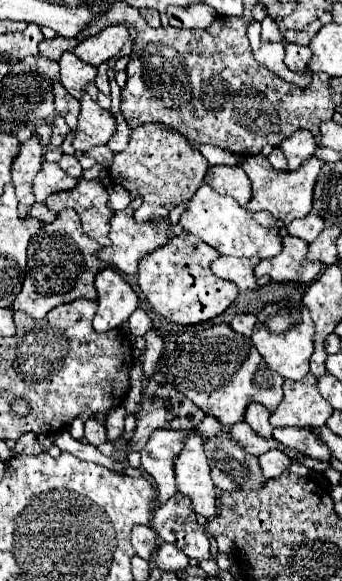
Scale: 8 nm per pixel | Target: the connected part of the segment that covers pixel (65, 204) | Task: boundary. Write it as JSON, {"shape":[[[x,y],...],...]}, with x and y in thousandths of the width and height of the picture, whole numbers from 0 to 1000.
{"shape":[[[231,308],[219,325],[143,336],[132,353],[149,367],[178,367],[202,356],[219,360],[243,398],[295,425],[319,425],[319,377],[330,363],[313,356],[313,343],[313,325],[289,312]]]}

